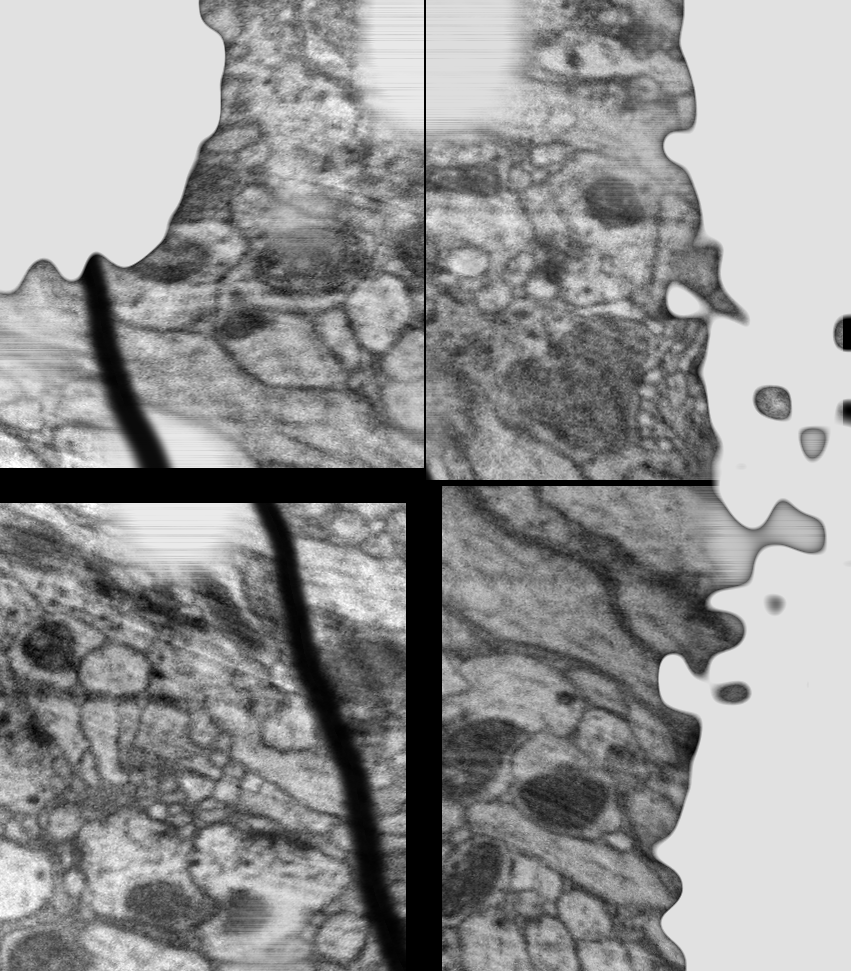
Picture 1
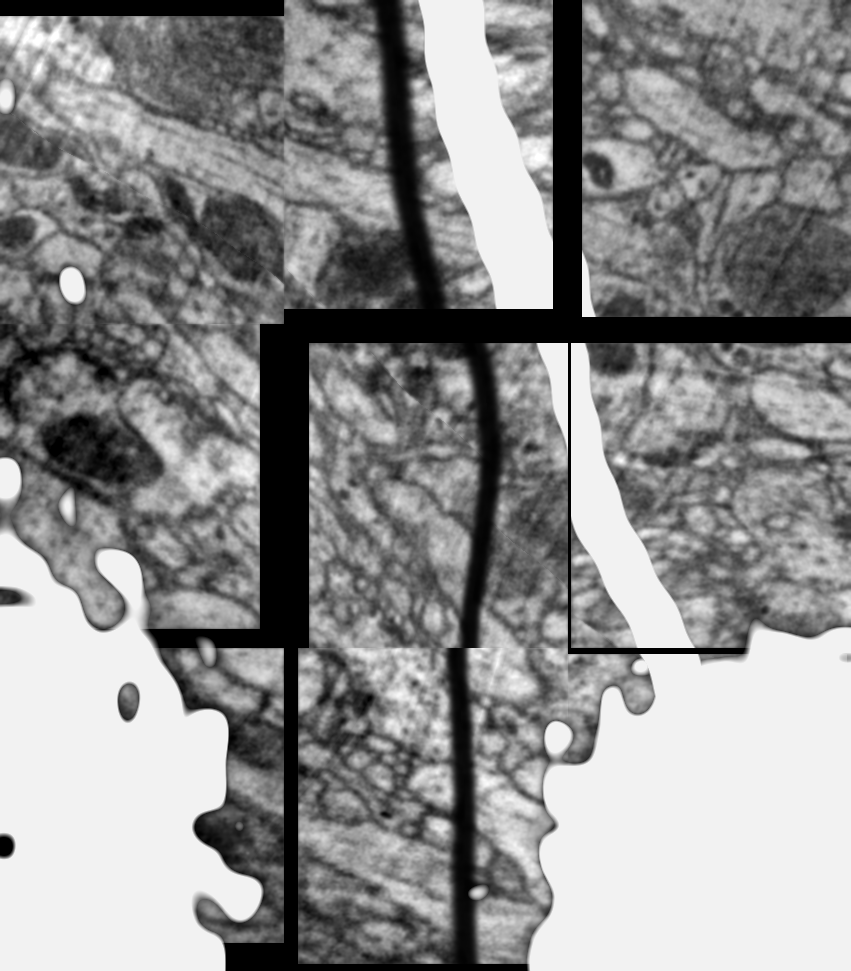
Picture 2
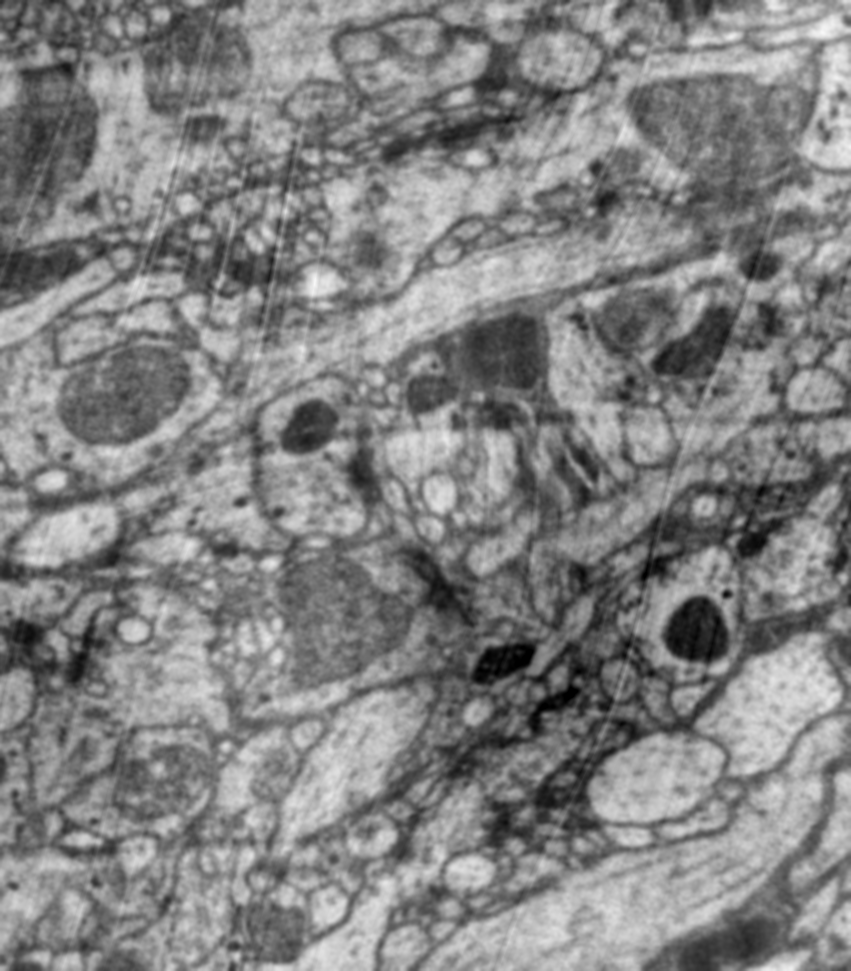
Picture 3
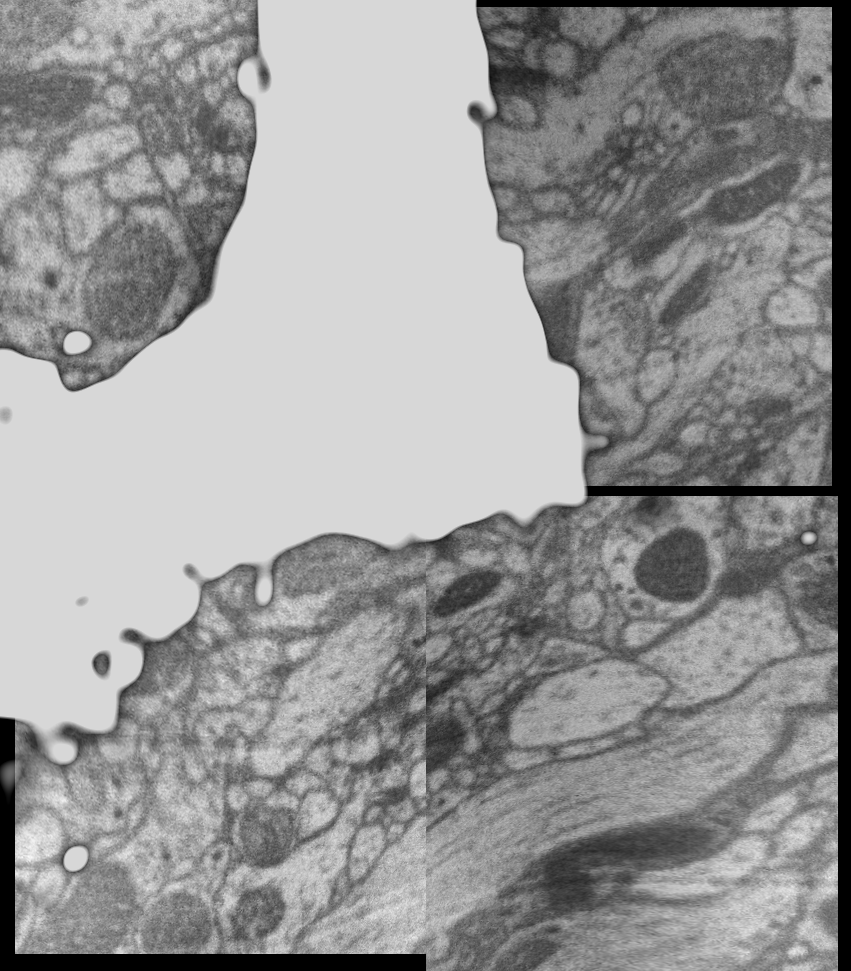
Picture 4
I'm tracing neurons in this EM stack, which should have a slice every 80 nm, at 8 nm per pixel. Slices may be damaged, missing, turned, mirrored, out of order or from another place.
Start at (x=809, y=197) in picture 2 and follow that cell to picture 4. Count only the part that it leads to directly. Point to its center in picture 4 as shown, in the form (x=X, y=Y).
(x=82, y=216)

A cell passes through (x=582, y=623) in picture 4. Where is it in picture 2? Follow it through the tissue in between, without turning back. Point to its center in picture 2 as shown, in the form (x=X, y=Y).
(x=254, y=524)

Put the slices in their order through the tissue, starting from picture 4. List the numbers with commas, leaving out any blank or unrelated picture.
4, 3, 1, 2

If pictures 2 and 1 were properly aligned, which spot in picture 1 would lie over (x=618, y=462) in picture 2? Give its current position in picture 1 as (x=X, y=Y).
(x=619, y=311)

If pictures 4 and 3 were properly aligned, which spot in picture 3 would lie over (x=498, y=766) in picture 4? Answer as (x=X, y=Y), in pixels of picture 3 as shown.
(x=585, y=839)

